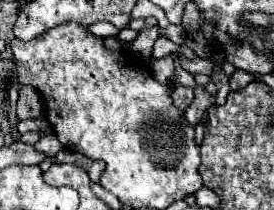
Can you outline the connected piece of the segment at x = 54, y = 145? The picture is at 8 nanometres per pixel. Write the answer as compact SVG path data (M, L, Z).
M47 135L34 144L37 151L45 153L47 156L56 156L56 154L63 148L61 143L54 135Z

